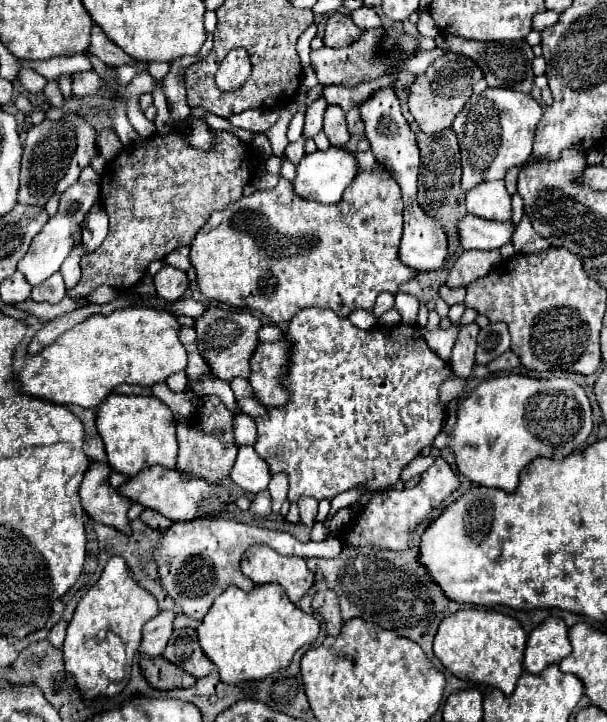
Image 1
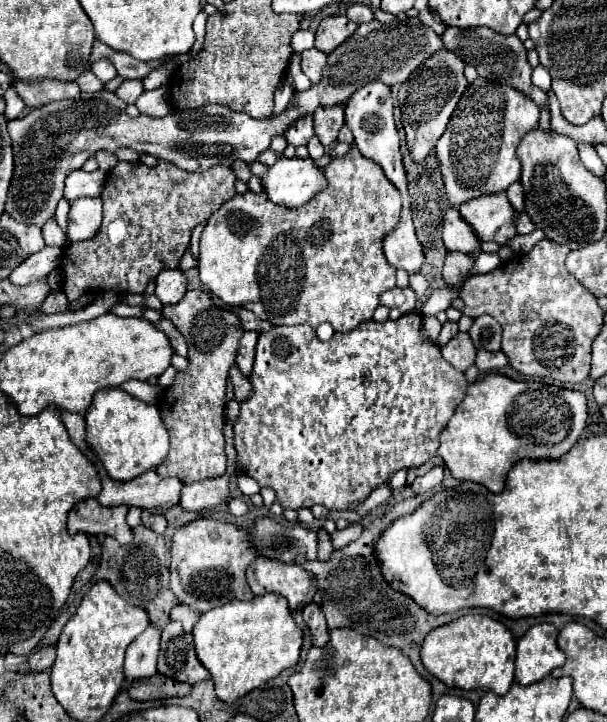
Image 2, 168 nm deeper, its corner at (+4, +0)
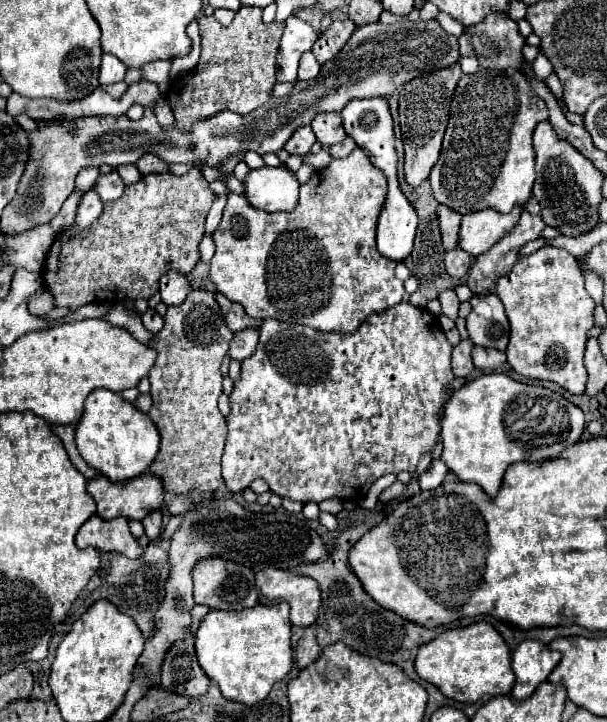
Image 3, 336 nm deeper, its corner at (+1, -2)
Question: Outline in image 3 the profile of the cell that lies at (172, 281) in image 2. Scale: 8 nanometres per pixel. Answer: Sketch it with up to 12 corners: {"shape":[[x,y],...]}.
{"shape":[[185,274],[161,276],[161,302],[185,302],[191,286]]}

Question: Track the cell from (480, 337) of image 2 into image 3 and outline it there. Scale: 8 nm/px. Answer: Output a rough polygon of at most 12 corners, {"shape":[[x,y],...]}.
{"shape":[[473,296],[467,316],[477,346],[505,352],[509,320],[497,296]]}

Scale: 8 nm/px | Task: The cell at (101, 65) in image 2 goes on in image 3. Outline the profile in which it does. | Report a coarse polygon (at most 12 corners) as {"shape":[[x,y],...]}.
{"shape":[[111,54],[101,62],[99,82],[109,86],[125,78],[127,66]]}

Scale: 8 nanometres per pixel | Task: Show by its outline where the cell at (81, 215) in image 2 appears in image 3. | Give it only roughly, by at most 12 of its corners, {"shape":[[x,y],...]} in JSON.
{"shape":[[87,192],[79,204],[75,226],[91,226],[103,210],[99,194]]}

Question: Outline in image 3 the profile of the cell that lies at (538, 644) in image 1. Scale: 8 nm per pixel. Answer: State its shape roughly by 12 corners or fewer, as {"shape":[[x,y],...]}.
{"shape":[[539,640],[511,656],[513,700],[529,698],[549,678],[561,654]]}

